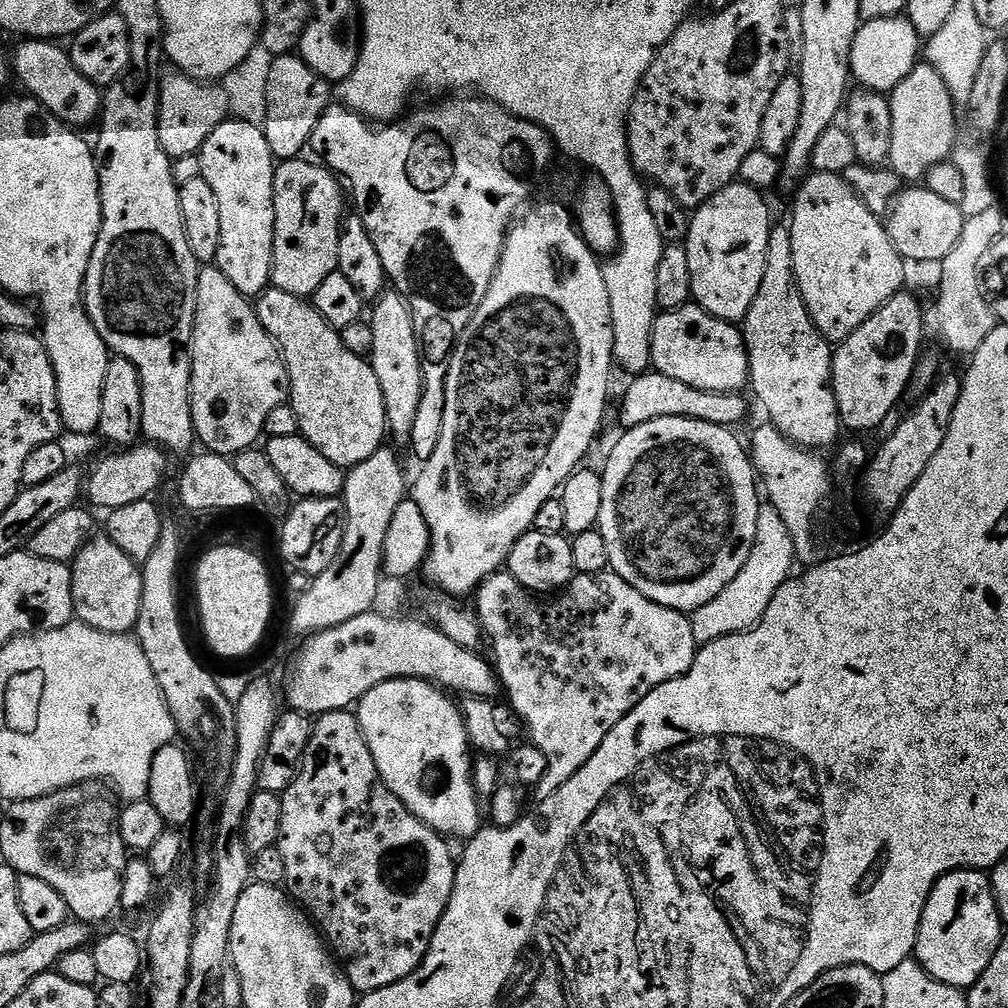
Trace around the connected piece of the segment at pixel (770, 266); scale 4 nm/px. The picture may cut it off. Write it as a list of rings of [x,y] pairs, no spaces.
[[[773,227],[770,234],[770,242],[766,246],[766,274],[762,274],[762,286],[758,286],[758,295],[755,296],[754,302],[750,306],[750,310],[746,314],[746,318],[742,321],[742,331],[744,333],[744,345],[748,351],[748,374],[750,377],[750,392],[756,395],[756,400],[762,407],[768,411],[767,419],[794,444],[799,445],[807,450],[822,450],[820,448],[828,448],[842,433],[842,425],[840,423],[840,415],[838,414],[838,406],[836,405],[836,395],[832,389],[832,354],[833,345],[824,339],[822,333],[814,326],[814,322],[810,318],[810,314],[806,310],[806,302],[802,298],[802,294],[796,285],[796,275],[792,267],[794,266],[794,242],[792,241],[792,233],[787,227]]]

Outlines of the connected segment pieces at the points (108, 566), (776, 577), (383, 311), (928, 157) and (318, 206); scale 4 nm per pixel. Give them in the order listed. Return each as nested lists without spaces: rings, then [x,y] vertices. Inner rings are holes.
[[[100,534],[76,556],[72,569],[72,597],[76,607],[75,619],[89,624],[94,630],[110,634],[131,633],[138,622],[142,606],[144,577],[138,565],[131,560],[107,535]]]
[[[761,503],[758,534],[754,534],[754,546],[750,550],[750,558],[746,558],[746,566],[738,570],[734,582],[730,582],[730,586],[726,586],[718,598],[710,598],[706,606],[691,613],[696,645],[703,646],[727,636],[737,636],[740,632],[751,632],[766,614],[770,598],[774,598],[774,594],[778,594],[781,586],[790,579],[794,572],[792,567],[796,568],[797,564],[794,538],[782,522],[781,515],[771,504]]]
[[[395,290],[385,291],[379,300],[370,308],[370,323],[374,330],[374,350],[370,357],[370,363],[374,374],[378,374],[378,386],[382,386],[382,394],[386,402],[386,418],[388,419],[388,432],[397,440],[397,445],[407,445],[412,438],[414,430],[414,418],[418,418],[418,404],[422,402],[424,393],[424,369],[420,358],[420,348],[416,344],[414,334],[414,322],[410,314],[410,306],[407,300]]]
[[[926,62],[917,63],[916,69],[890,93],[892,102],[892,141],[890,142],[890,167],[900,175],[901,181],[920,182],[925,174],[952,155],[958,141],[956,115],[958,109],[942,82],[942,74]]]
[[[304,159],[285,160],[276,170],[276,177],[274,178],[274,214],[276,215],[274,218],[274,230],[276,231],[276,237],[274,238],[271,287],[278,290],[286,290],[286,294],[311,298],[314,290],[318,290],[318,286],[322,286],[322,281],[325,278],[330,278],[330,274],[338,269],[338,242],[340,241],[341,227],[346,219],[346,211],[344,212],[344,196],[346,200],[346,192],[342,187],[341,181],[323,163],[315,162],[316,164],[311,164],[310,161]]]

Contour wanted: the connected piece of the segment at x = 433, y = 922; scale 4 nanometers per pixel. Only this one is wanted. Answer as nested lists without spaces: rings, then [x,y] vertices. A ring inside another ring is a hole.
[[[355,711],[327,712],[315,717],[310,742],[306,746],[306,754],[300,763],[298,778],[280,796],[282,802],[282,826],[278,846],[282,850],[282,859],[286,866],[284,884],[293,901],[310,917],[321,937],[326,941],[335,959],[343,965],[348,981],[357,994],[382,990],[386,986],[394,986],[394,982],[402,982],[414,970],[419,968],[426,958],[430,942],[434,938],[434,930],[448,908],[448,903],[456,881],[456,865],[454,852],[448,849],[449,841],[440,833],[426,826],[405,804],[391,792],[386,785],[381,784],[378,766],[374,766],[374,754],[370,754],[370,746],[366,746],[366,738],[362,734],[362,726],[358,722]]]

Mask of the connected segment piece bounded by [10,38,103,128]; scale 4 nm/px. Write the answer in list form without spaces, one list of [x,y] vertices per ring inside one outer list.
[[[29,40],[19,41],[18,48],[13,50],[10,66],[13,75],[22,82],[33,99],[39,101],[44,108],[63,120],[72,128],[83,128],[97,121],[103,109],[103,95],[101,89],[90,82],[74,66],[71,53],[60,48],[61,45],[53,41]]]

